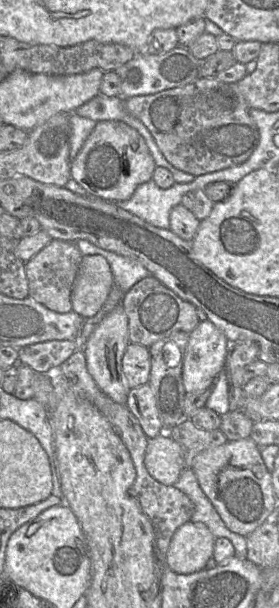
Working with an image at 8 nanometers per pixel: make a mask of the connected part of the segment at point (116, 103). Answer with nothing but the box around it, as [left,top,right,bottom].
[74,94,195,184]

